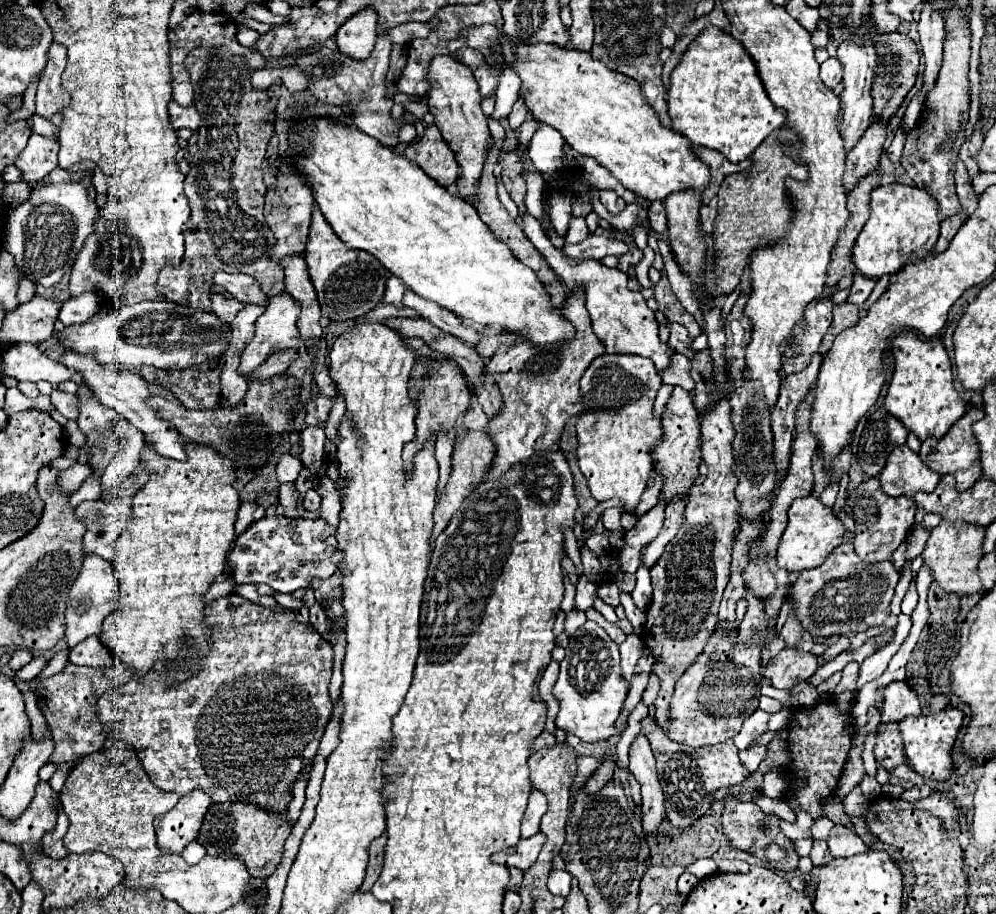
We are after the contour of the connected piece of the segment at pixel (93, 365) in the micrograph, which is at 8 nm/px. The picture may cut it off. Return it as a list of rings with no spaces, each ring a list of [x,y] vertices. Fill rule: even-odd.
[[[64,352],[60,362],[64,366],[72,366],[82,382],[96,394],[96,398],[100,398],[102,404],[110,406],[112,410],[120,412],[132,426],[136,426],[144,438],[146,438],[146,444],[152,446],[160,456],[164,458],[172,458],[172,460],[186,460],[186,448],[184,448],[184,440],[182,436],[178,434],[176,426],[170,424],[168,420],[162,420],[158,416],[158,412],[146,404],[146,400],[150,398],[150,390],[148,390],[148,382],[144,382],[144,378],[140,378],[138,374],[134,374],[132,370],[114,370],[110,366],[104,366],[104,364],[98,364],[92,356],[82,356],[82,354],[76,354],[76,352]]]

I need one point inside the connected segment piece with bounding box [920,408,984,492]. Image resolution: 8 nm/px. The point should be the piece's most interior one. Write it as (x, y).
(957, 453)

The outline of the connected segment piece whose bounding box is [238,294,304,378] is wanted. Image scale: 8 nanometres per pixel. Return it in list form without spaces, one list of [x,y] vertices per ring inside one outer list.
[[[280,294],[276,298],[270,298],[268,308],[256,320],[256,334],[254,334],[254,338],[244,346],[244,350],[240,354],[240,366],[238,366],[238,374],[240,376],[250,378],[248,374],[252,374],[270,354],[274,354],[278,350],[296,348],[296,350],[302,350],[304,352],[302,338],[296,338],[296,320],[298,320],[298,314],[300,314],[300,306],[288,294]]]

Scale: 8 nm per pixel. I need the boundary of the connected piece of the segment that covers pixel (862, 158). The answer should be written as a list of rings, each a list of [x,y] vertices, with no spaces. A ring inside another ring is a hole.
[[[872,122],[870,128],[864,132],[864,138],[860,138],[860,142],[852,148],[852,154],[848,154],[846,158],[846,170],[842,178],[846,194],[854,190],[860,178],[868,176],[878,168],[884,140],[886,140],[886,126],[880,126],[880,122]]]

